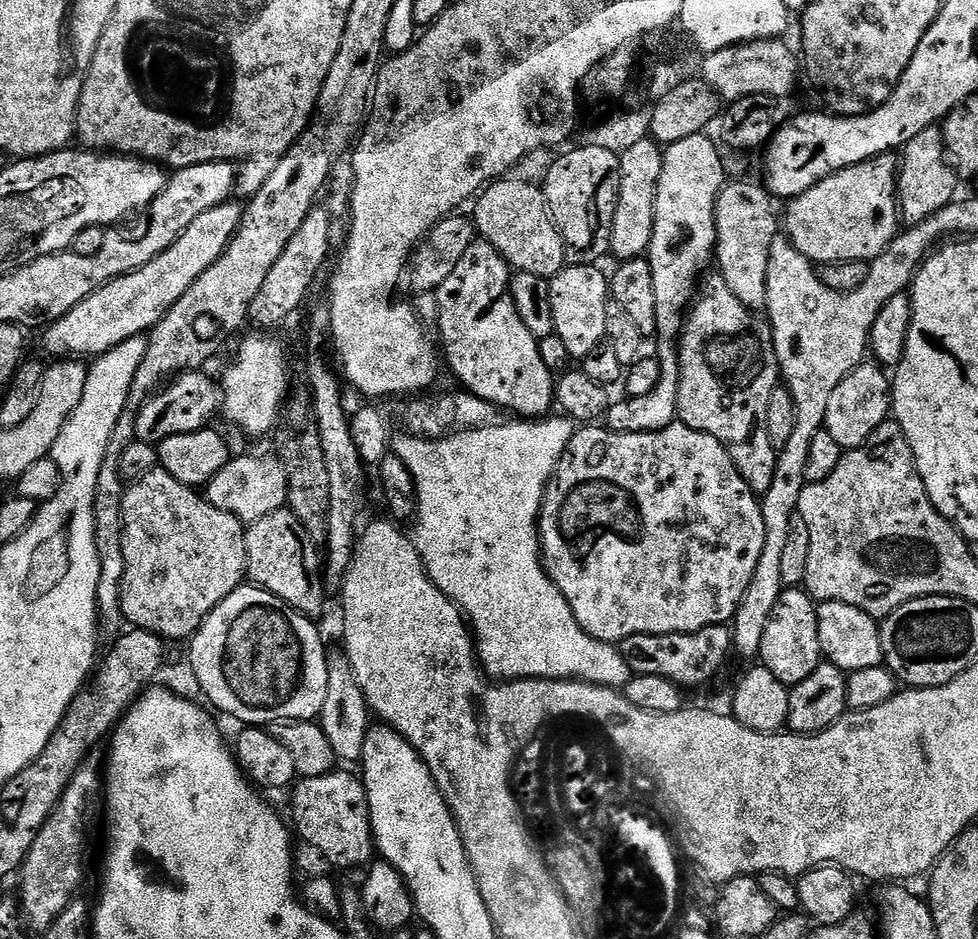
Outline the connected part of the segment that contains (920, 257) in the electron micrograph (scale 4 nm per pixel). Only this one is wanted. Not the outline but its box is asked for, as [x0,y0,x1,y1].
[731,203,956,657]

